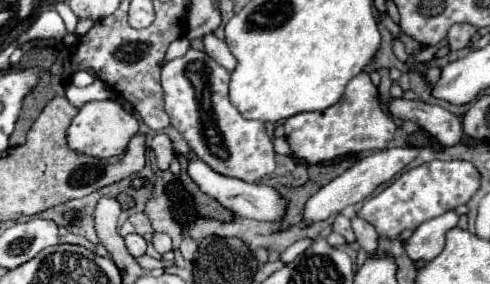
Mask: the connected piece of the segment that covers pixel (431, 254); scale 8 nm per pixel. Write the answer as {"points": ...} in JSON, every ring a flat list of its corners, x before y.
{"points":[[446,212,438,218,432,218,424,224,420,224,412,238,404,242,404,248,412,260,426,260,430,262,444,250,446,232,458,224,456,212]]}

